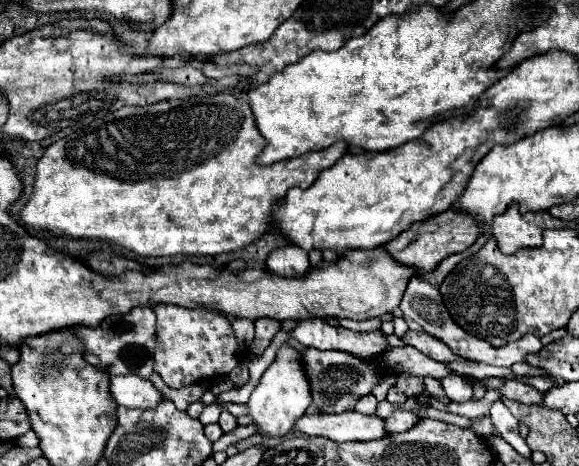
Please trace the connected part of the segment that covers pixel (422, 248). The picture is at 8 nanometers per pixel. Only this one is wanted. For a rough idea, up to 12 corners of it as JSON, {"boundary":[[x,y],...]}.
{"boundary":[[450,207],[412,225],[386,249],[428,273],[482,235],[468,213]]}

